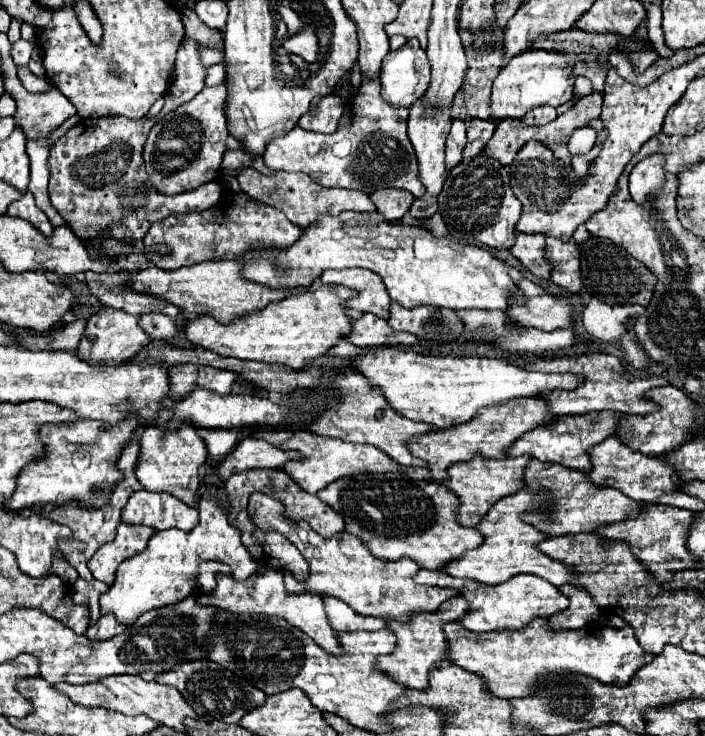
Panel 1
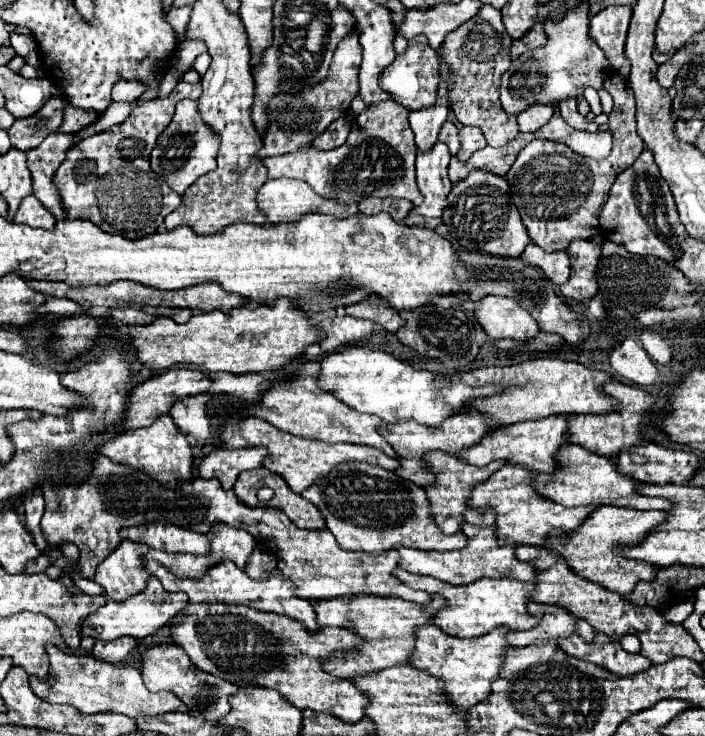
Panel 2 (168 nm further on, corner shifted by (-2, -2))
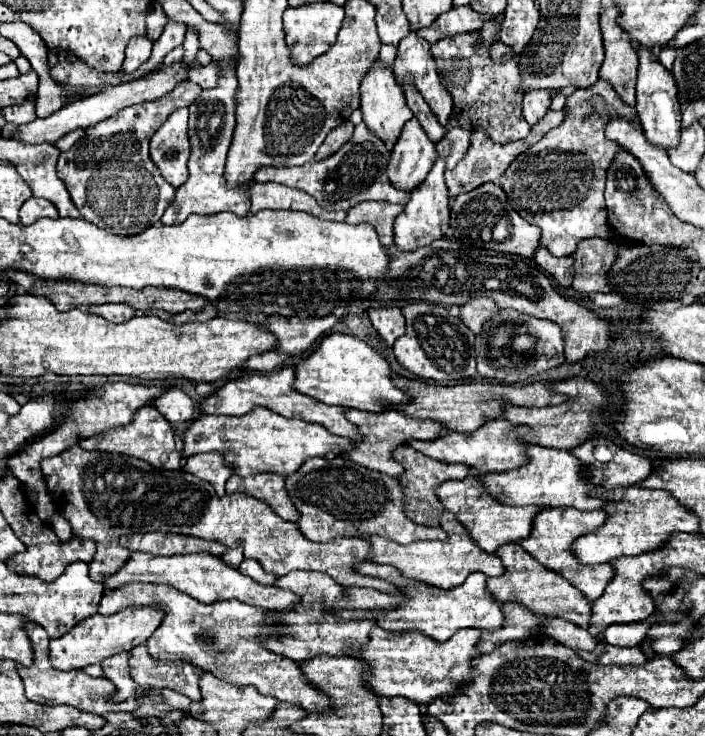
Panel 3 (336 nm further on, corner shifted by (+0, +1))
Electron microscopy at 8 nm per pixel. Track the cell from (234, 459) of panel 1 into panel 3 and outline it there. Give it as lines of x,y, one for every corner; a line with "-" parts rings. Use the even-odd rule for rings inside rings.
207,452
207,454
195,454
189,456
185,466
187,472
199,476
201,480
207,480
215,486
217,496
225,494
225,482
233,474
233,468
219,456
219,452

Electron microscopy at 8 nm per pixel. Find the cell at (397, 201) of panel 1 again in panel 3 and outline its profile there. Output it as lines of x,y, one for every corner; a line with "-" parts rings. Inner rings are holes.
363,202
357,204
355,208
351,208
347,212
345,222
349,224
359,224
359,222
369,222
375,226
381,244
383,246
391,246
393,244
393,222
395,218
403,212
401,204
387,204
387,202

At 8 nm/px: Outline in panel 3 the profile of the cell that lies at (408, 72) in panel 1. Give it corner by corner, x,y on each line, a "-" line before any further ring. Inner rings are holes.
409,34
403,38
397,48
393,72
399,84
403,84
405,80
411,80
417,92
425,98
425,102
437,114
439,122
445,126
453,110
453,102
449,92
439,80
439,72
431,56
431,44
415,34

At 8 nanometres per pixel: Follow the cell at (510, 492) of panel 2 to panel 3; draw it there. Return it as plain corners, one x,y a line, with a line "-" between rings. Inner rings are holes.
469,474
467,478
463,480
449,480
449,482
443,482
439,488
437,488
437,496
439,500
443,502
443,506
447,510
451,510
457,520
463,520
465,528
469,530
471,536
475,536
473,540
479,544
481,550
485,552
495,552
499,546
503,544
509,544
509,542
521,542
525,540
529,534
531,534
531,528
533,528
533,520
535,516
539,514
541,508
533,508
533,506
525,506
525,508
519,508
519,506
507,506
499,500
495,500
485,484
481,482
481,478
477,474

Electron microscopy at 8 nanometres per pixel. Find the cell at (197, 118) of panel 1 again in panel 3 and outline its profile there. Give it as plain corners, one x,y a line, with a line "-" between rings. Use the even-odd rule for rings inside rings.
187,108
175,110
151,138
151,160
173,188
179,188
189,176
187,160
191,154
191,144
187,136
187,118

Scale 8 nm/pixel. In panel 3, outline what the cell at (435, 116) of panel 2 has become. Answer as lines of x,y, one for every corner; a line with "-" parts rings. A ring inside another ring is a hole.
415,116
403,126
399,140
393,146
393,156
387,166
389,180
401,190
413,190
423,182
435,162
435,144
423,132

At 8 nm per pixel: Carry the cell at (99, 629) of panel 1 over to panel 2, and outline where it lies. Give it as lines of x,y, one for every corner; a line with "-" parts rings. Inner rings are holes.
121,637
115,641
101,641
99,639
99,641
95,641
95,647
93,647
95,659
103,659
113,665
121,665
123,661
127,661
131,655
135,657
137,653
139,653
137,641
129,639
129,637

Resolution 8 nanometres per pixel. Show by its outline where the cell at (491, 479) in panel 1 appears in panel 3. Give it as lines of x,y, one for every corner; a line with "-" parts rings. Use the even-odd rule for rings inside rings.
403,446
403,448
397,448
395,450
395,460
399,464
403,464
405,468
405,474
399,476
399,480
403,482
405,486
405,494
407,494
407,504
405,504
405,512
407,516
417,522
417,524
423,524
423,526
439,526
439,520
441,520
441,514
443,514
443,504
439,500
439,496
435,494
435,488
447,480
463,480
471,468
467,468
465,464
447,464
447,462
439,462
439,460
431,460
429,456
423,456
421,452
409,448
409,446

